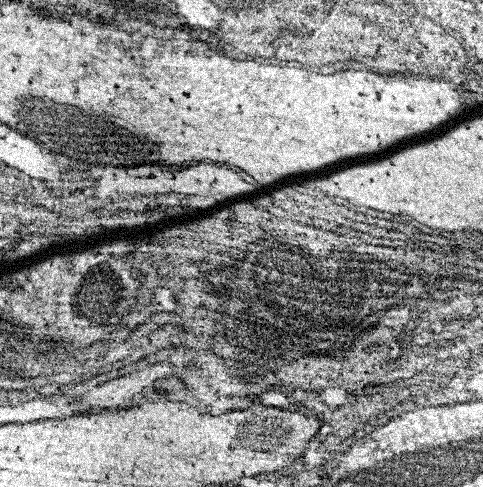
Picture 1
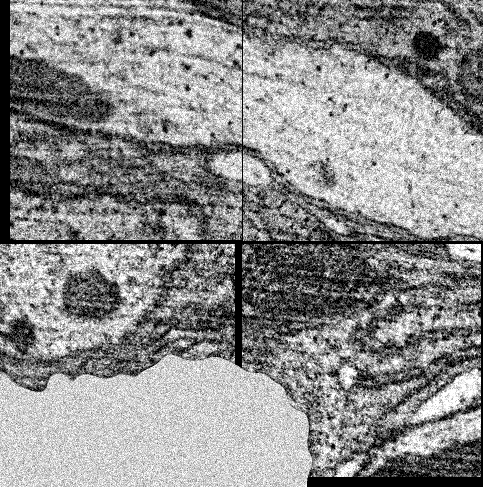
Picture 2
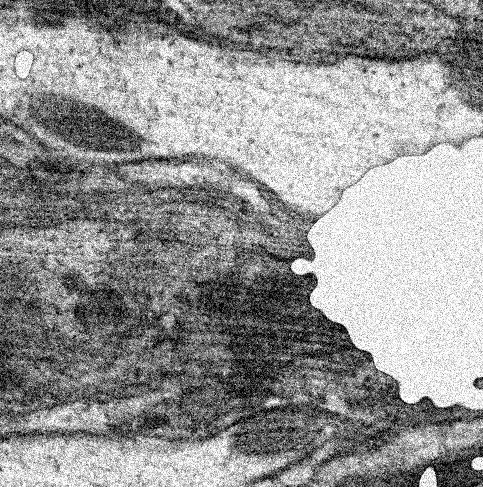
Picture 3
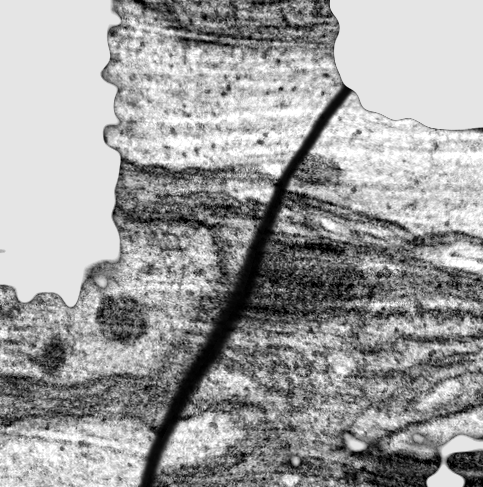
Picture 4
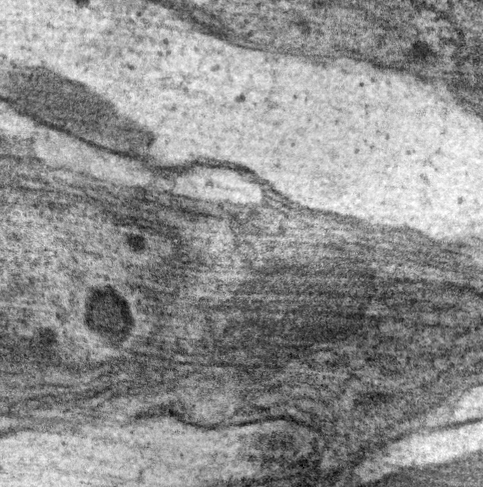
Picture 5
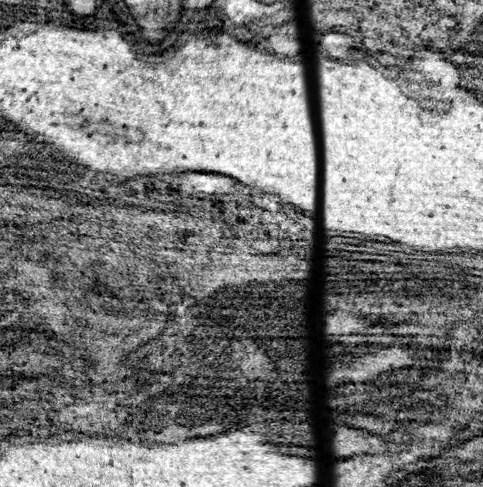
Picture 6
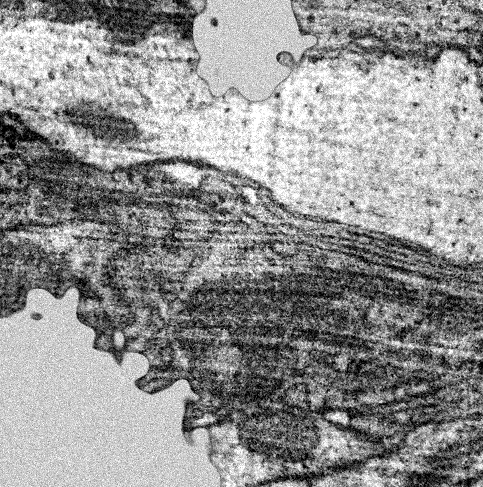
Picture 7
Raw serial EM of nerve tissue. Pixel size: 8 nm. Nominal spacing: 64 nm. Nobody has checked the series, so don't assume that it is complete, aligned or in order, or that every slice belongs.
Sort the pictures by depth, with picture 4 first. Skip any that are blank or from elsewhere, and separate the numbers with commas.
4, 2, 5, 1, 3, 7, 6

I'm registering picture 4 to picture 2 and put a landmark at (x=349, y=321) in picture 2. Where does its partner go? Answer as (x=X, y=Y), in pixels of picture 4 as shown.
(x=343, y=326)

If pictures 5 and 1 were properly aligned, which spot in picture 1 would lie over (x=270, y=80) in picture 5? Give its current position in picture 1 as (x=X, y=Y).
(x=265, y=88)

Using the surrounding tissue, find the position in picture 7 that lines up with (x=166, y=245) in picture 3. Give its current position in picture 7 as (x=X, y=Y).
(x=172, y=254)

